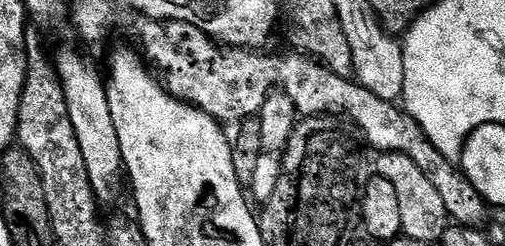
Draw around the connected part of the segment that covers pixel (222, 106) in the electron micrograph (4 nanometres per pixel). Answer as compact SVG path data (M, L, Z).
M139 16L137 20L134 25L134 35L139 45L137 48L159 73L164 89L176 99L191 103L217 122L238 123L257 116L270 92L279 88L296 106L297 116L343 117L363 136L366 143L368 138L367 146L372 146L373 152L393 151L410 157L410 161L414 161L414 165L418 165L418 169L430 177L434 189L438 189L453 224L477 229L485 226L484 218L489 208L484 198L476 192L463 170L458 169L455 162L444 159L411 115L396 103L387 103L385 99L374 97L374 93L351 78L334 73L323 63L300 53L260 55L264 53L256 49L224 48L188 22L156 20L147 16Z

